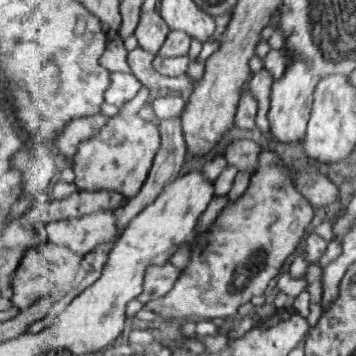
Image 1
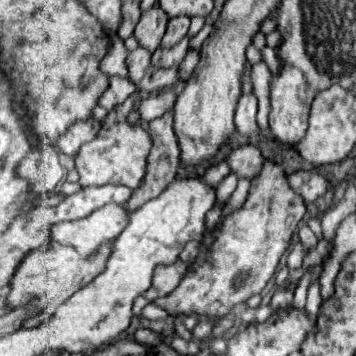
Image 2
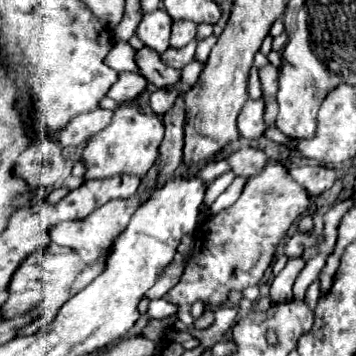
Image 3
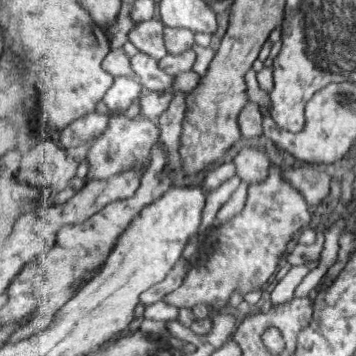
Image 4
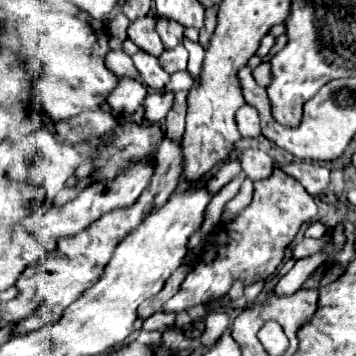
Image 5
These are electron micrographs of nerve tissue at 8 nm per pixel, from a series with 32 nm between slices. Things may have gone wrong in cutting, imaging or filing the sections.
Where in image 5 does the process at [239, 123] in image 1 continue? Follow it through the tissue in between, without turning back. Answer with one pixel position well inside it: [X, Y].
[248, 121]

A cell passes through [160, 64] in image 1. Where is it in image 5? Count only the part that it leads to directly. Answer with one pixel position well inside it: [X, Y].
[172, 60]

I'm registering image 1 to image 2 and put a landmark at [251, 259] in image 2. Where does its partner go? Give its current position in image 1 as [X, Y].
[252, 259]

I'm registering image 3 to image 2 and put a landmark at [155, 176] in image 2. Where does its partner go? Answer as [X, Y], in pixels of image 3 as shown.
[160, 167]

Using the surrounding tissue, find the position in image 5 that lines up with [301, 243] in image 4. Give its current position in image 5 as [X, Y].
[309, 235]

